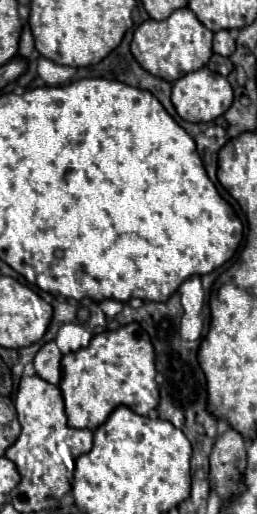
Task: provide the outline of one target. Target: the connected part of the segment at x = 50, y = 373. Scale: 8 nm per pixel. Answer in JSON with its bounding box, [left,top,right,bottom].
[34,340,62,384]

